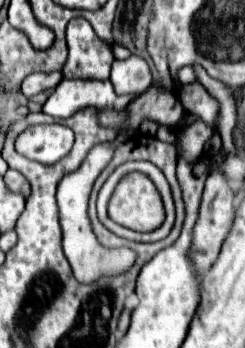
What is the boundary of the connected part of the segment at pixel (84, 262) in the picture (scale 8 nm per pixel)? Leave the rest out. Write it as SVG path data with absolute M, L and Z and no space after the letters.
M118 136L114 140L114 144L96 144L92 148L92 152L88 152L82 166L76 172L64 176L62 182L58 184L56 200L58 200L60 224L62 224L62 232L64 232L64 242L62 242L64 254L72 266L76 280L80 280L82 284L92 284L92 280L100 280L100 276L116 276L116 272L128 272L128 268L132 268L132 262L136 262L136 252L132 252L130 248L104 248L104 246L100 246L96 236L92 234L90 220L86 214L92 184L98 178L98 174L102 172L102 168L108 166L116 146L122 142L124 142L124 138Z

